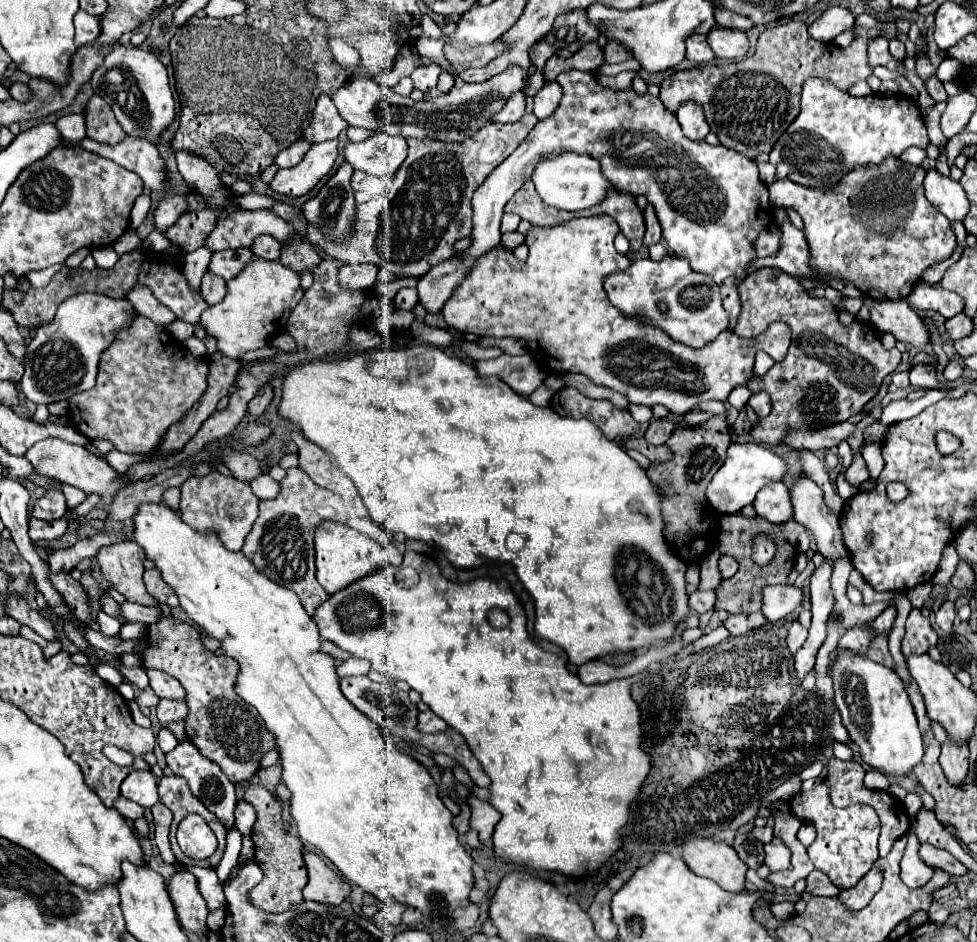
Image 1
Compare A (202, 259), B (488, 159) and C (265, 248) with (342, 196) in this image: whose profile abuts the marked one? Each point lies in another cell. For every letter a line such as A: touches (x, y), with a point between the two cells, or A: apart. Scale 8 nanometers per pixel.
A: apart
B: touches (354, 225)
C: apart

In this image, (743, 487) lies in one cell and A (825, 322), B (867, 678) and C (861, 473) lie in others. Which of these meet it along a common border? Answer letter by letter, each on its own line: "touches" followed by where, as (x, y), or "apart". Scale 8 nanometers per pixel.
A: touches (761, 443)
B: apart
C: apart

